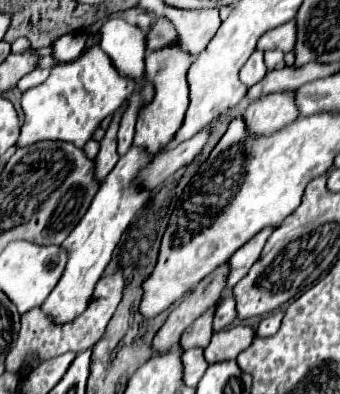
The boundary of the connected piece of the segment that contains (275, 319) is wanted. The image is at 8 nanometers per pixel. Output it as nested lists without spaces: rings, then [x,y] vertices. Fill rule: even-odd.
[[[282,310],[272,312],[268,318],[264,318],[264,320],[260,322],[260,326],[256,328],[256,334],[258,334],[258,336],[272,336],[272,334],[276,334],[278,328],[280,328],[282,318],[284,318],[284,312],[282,312]]]

